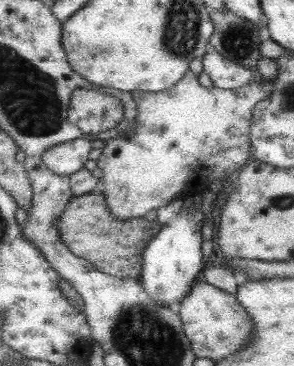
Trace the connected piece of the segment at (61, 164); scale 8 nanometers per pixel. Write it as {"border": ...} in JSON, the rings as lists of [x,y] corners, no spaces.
{"border":[[[82,137],[52,146],[43,154],[43,162],[56,175],[70,177],[85,169],[92,150],[92,139]]]}

